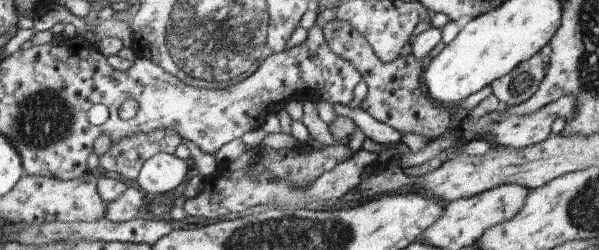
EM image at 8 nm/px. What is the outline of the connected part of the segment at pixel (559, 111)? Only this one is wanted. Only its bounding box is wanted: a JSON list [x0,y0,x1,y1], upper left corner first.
[460,95,576,149]

